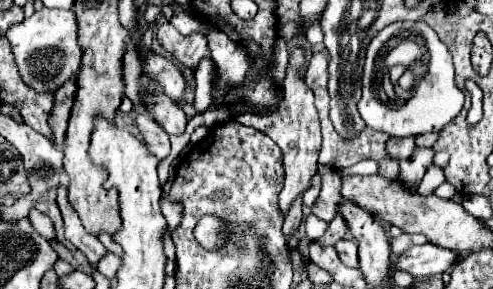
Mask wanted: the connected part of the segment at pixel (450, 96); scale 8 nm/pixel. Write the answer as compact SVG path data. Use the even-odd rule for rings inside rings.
M395 21L387 25L367 47L367 61L365 61L365 73L363 73L363 97L359 101L359 113L367 123L367 127L375 131L383 131L389 137L413 137L423 133L437 133L449 121L453 121L455 115L463 109L463 91L457 89L453 77L455 77L455 69L453 69L451 55L429 25ZM409 35L423 39L423 47L427 51L429 61L427 61L427 73L413 85L411 93L405 93L405 97L399 97L395 93L395 85L391 83L389 69L383 65L383 53L385 53L383 45L385 43L395 45Z

